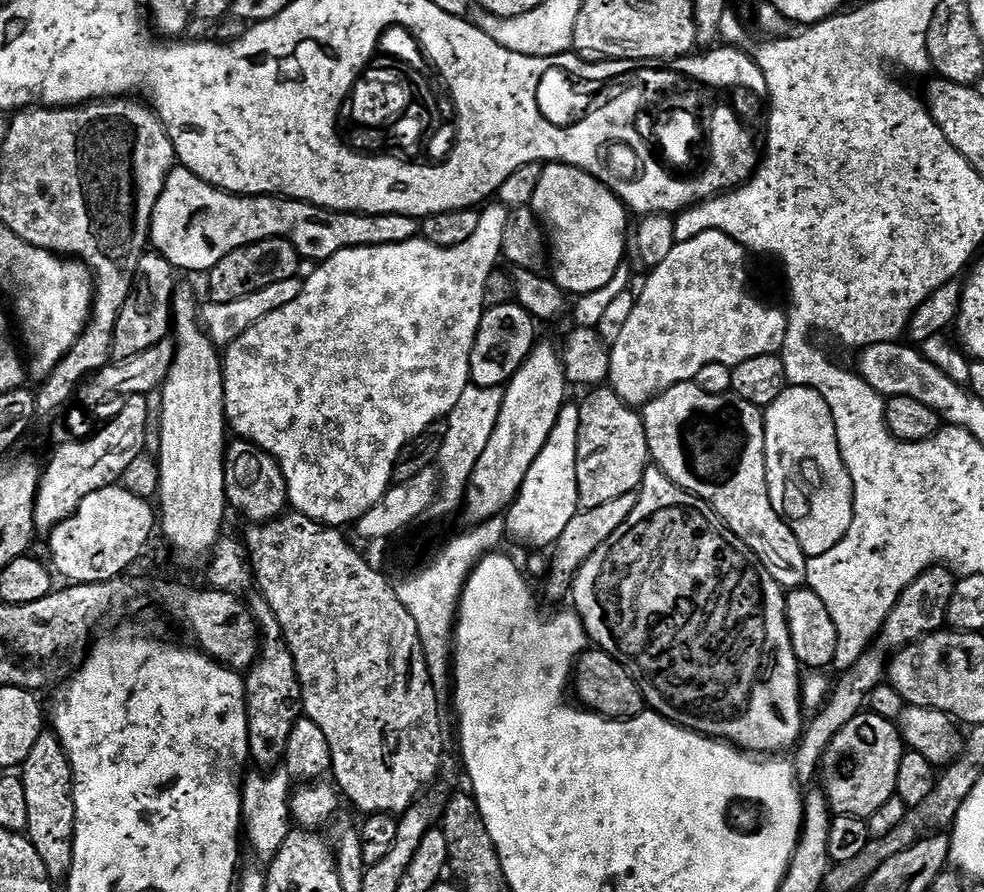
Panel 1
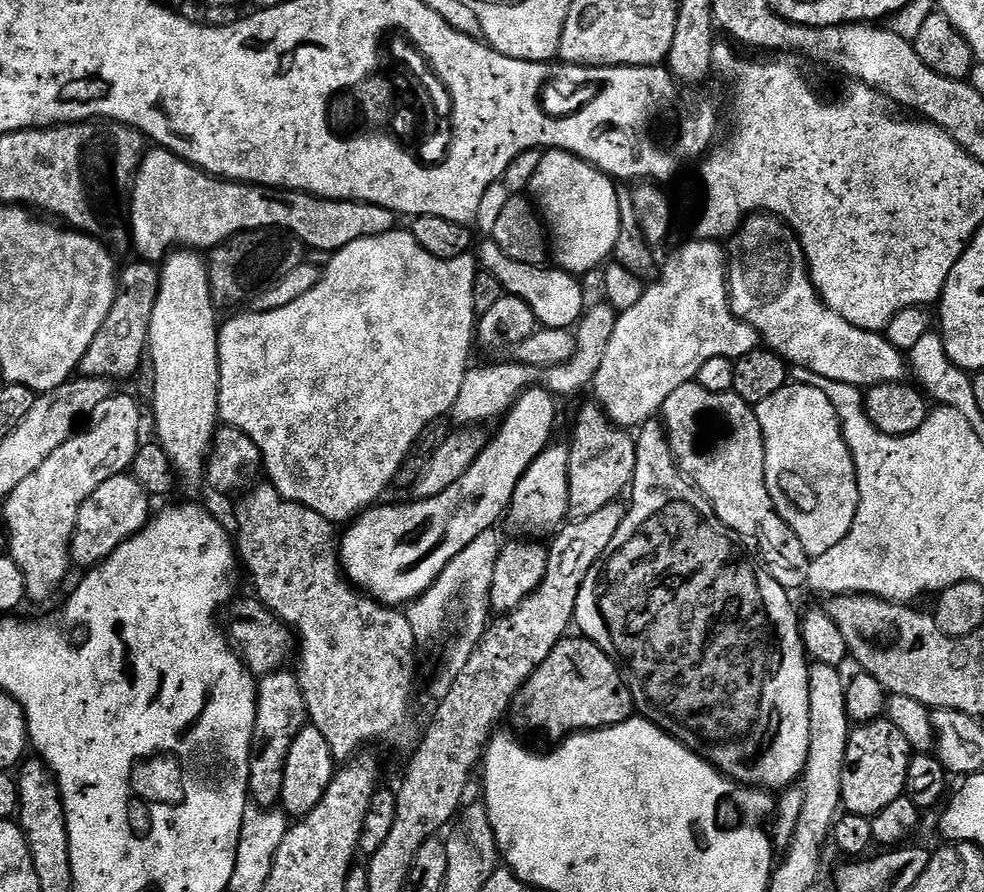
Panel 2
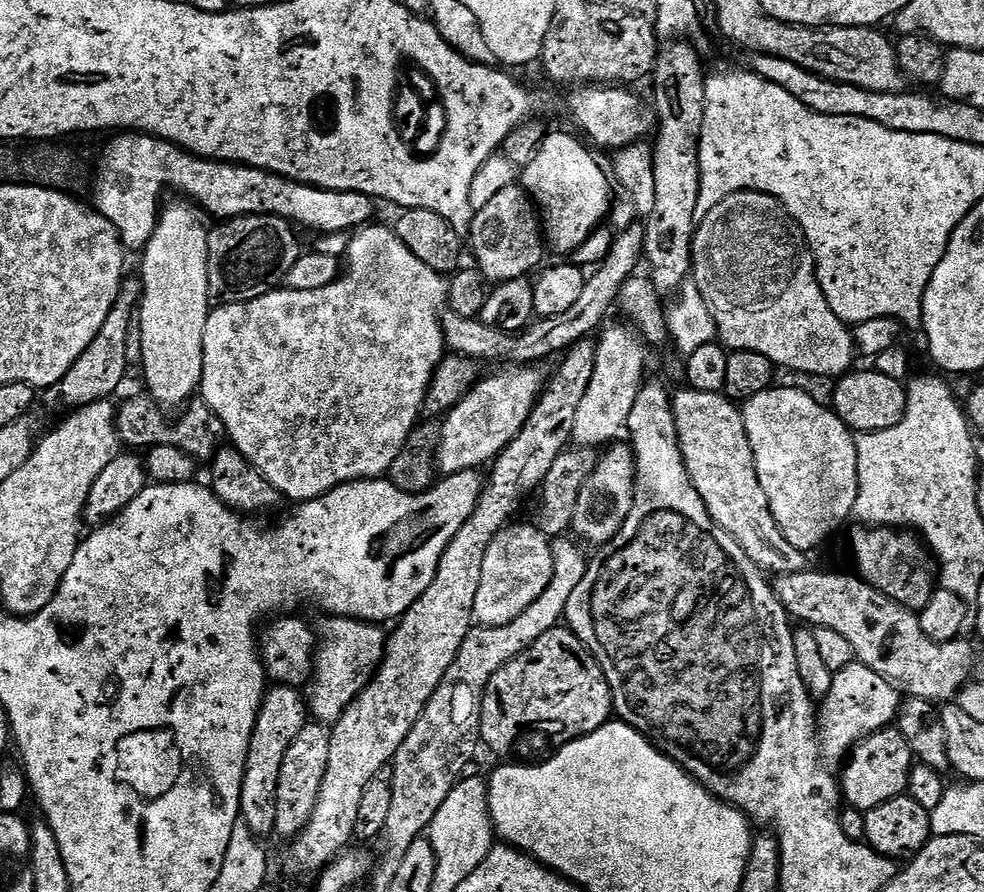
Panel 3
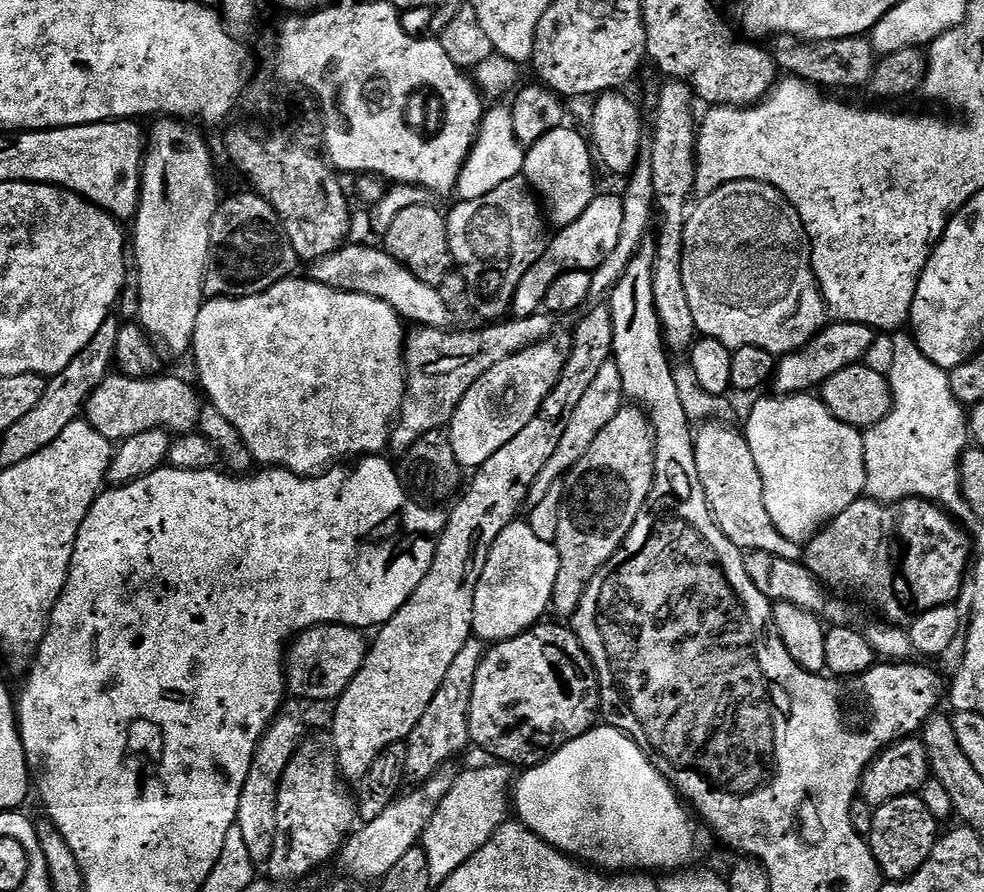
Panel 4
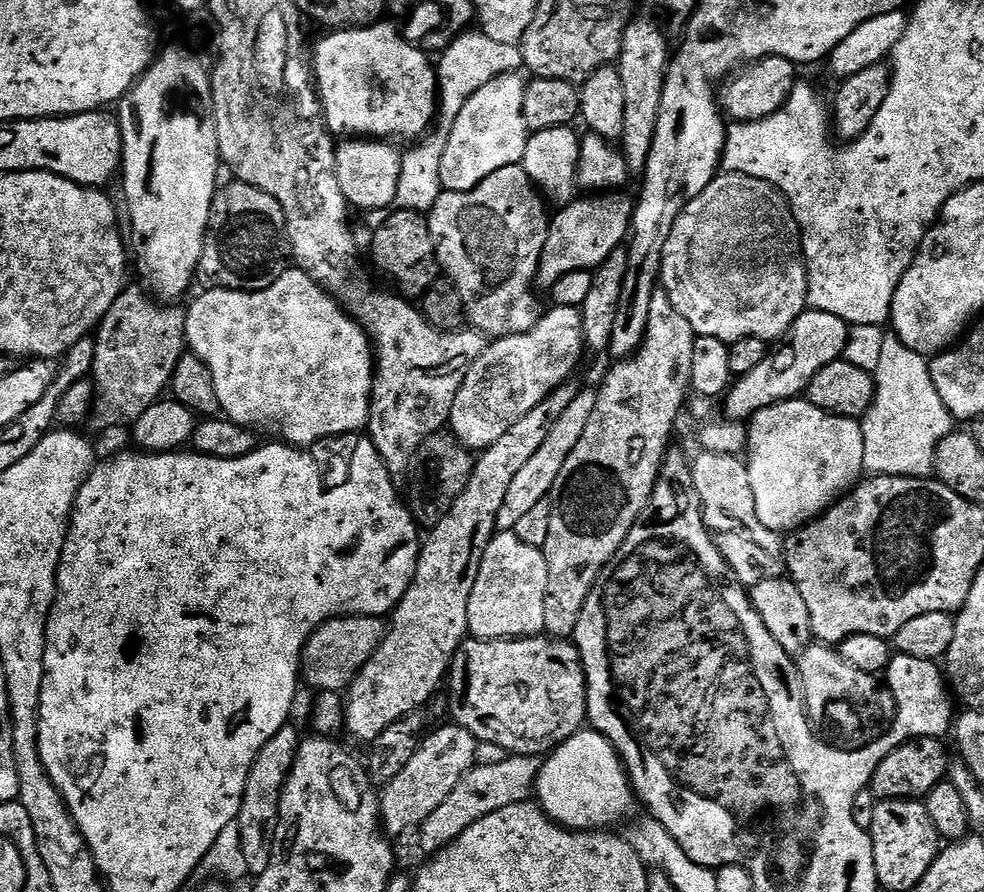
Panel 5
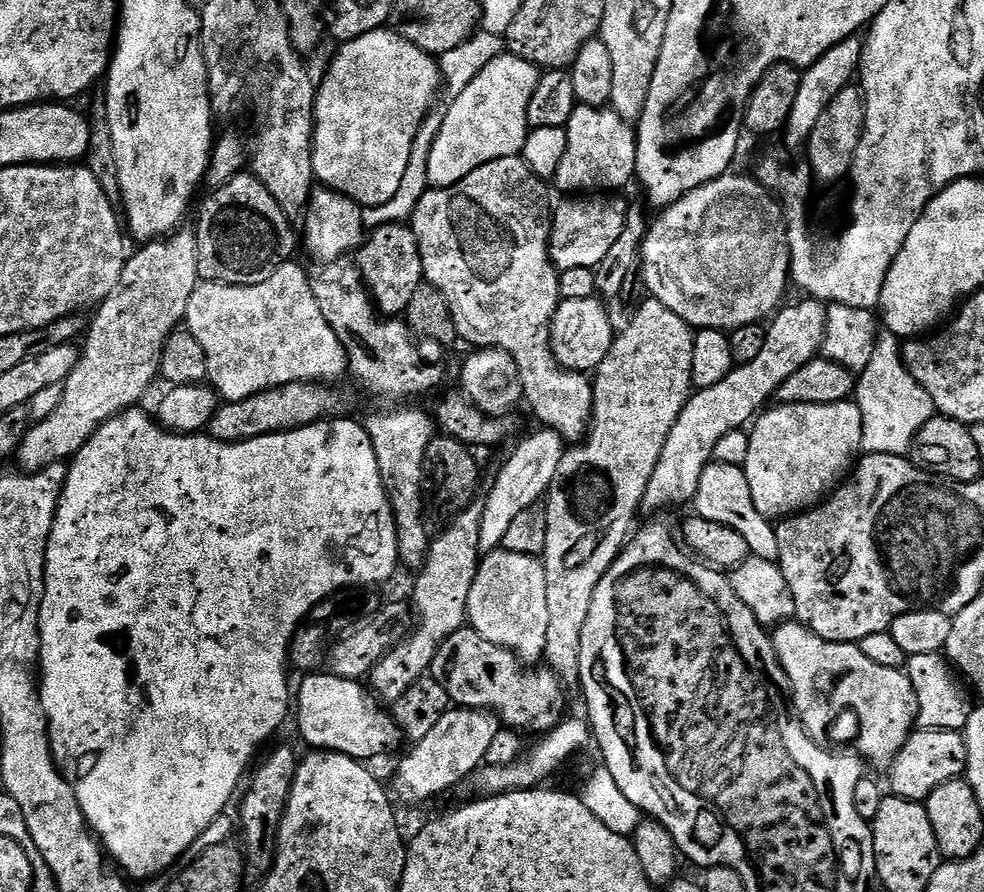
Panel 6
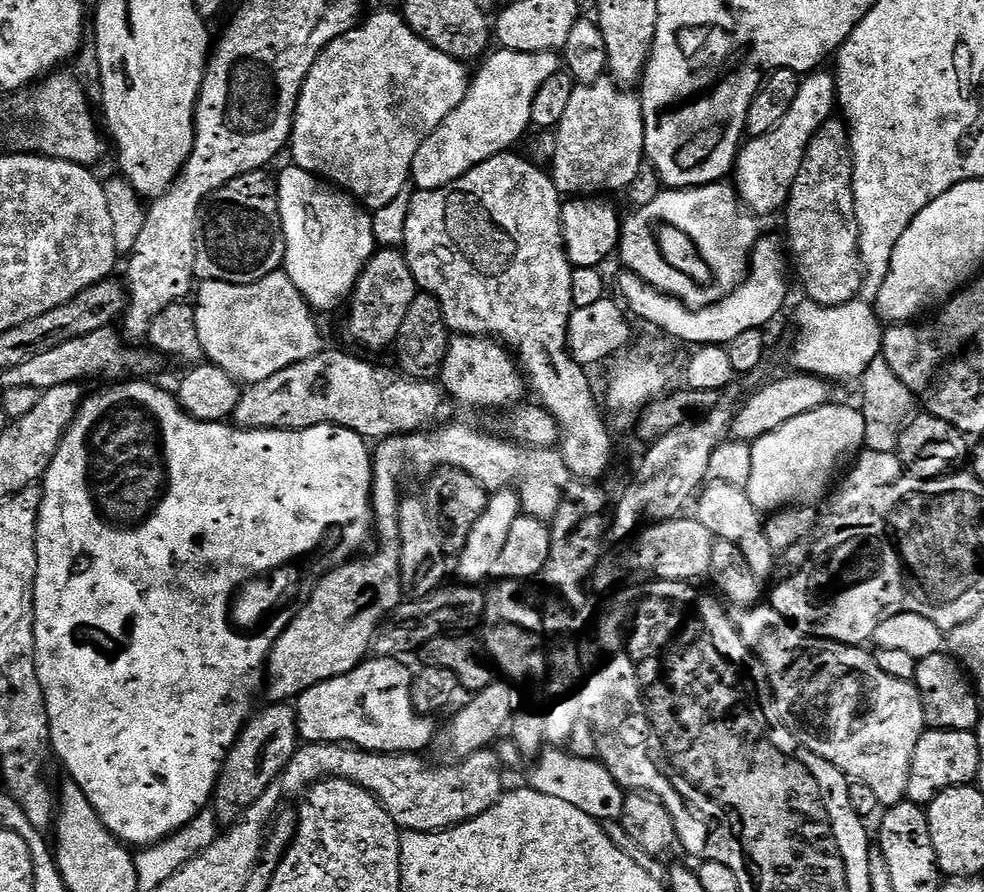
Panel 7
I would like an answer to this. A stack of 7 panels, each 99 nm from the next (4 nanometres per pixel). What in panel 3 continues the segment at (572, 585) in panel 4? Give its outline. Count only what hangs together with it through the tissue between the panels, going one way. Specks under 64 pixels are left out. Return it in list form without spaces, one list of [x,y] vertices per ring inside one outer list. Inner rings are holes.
[[[616,442],[607,449],[605,456],[601,455],[596,462],[596,469],[588,476],[588,481],[578,494],[578,502],[574,506],[574,518],[570,529],[571,535],[577,541],[588,544],[607,545],[616,537],[616,531],[624,524],[624,519],[630,514],[632,502],[636,498],[636,466],[632,449],[627,443]]]

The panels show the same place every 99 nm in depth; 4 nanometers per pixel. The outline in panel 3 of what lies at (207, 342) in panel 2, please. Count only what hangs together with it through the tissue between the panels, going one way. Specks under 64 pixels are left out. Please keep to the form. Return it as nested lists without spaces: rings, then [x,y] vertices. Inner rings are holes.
[[[191,203],[188,204],[172,204],[169,208],[167,205],[156,221],[150,242],[142,249],[144,276],[138,305],[140,360],[144,363],[144,380],[148,383],[147,395],[165,409],[187,405],[197,395],[204,373],[204,335],[210,311],[208,232],[200,221],[201,213]]]

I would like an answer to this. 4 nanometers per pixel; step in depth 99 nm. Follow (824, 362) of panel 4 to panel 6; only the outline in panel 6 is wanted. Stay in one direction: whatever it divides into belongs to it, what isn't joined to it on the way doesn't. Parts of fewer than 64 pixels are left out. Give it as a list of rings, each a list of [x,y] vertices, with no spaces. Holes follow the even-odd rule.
[[[804,298],[801,304],[790,304],[781,307],[771,317],[772,329],[767,329],[766,346],[762,346],[754,362],[733,367],[732,372],[718,382],[718,386],[693,391],[689,396],[682,414],[678,414],[678,422],[666,438],[666,446],[662,446],[662,456],[658,458],[650,478],[650,486],[646,486],[642,505],[644,514],[654,514],[663,508],[676,508],[687,500],[688,503],[695,501],[698,482],[708,469],[714,446],[718,446],[718,442],[732,432],[741,431],[745,427],[743,424],[747,425],[769,403],[767,400],[775,397],[776,391],[792,374],[798,374],[802,366],[821,355],[824,347],[825,305],[811,298]]]

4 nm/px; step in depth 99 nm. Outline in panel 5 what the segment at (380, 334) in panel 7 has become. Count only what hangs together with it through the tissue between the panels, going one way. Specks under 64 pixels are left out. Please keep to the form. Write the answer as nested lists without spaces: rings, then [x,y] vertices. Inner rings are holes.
[[[393,211],[385,215],[380,228],[372,235],[372,260],[376,268],[388,280],[393,280],[400,289],[399,295],[404,298],[420,298],[432,287],[434,277],[434,249],[428,234],[425,217],[418,212]]]

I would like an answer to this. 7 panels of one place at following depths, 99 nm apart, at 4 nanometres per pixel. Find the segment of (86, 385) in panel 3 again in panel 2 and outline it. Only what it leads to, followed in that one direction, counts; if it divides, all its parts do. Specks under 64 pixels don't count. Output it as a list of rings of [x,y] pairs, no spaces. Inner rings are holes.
[[[135,262],[118,276],[116,301],[102,322],[102,330],[90,342],[90,350],[82,358],[80,376],[132,376],[140,368],[140,359],[145,359],[148,350],[148,331],[154,314],[154,302],[160,289],[160,268],[152,262]]]

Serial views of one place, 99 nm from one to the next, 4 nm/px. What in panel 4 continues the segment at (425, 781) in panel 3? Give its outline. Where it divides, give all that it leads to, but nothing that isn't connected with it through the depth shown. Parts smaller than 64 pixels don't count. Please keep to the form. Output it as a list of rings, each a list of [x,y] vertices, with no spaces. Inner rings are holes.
[[[469,638],[466,646],[458,650],[458,658],[446,670],[446,678],[442,678],[442,686],[438,686],[438,694],[426,706],[426,714],[414,726],[414,730],[408,735],[406,749],[402,752],[404,771],[409,777],[411,775],[416,782],[429,780],[437,772],[445,767],[447,760],[452,760],[464,747],[469,747],[470,737],[468,735],[468,702],[472,679],[482,662],[486,644],[483,639]]]

